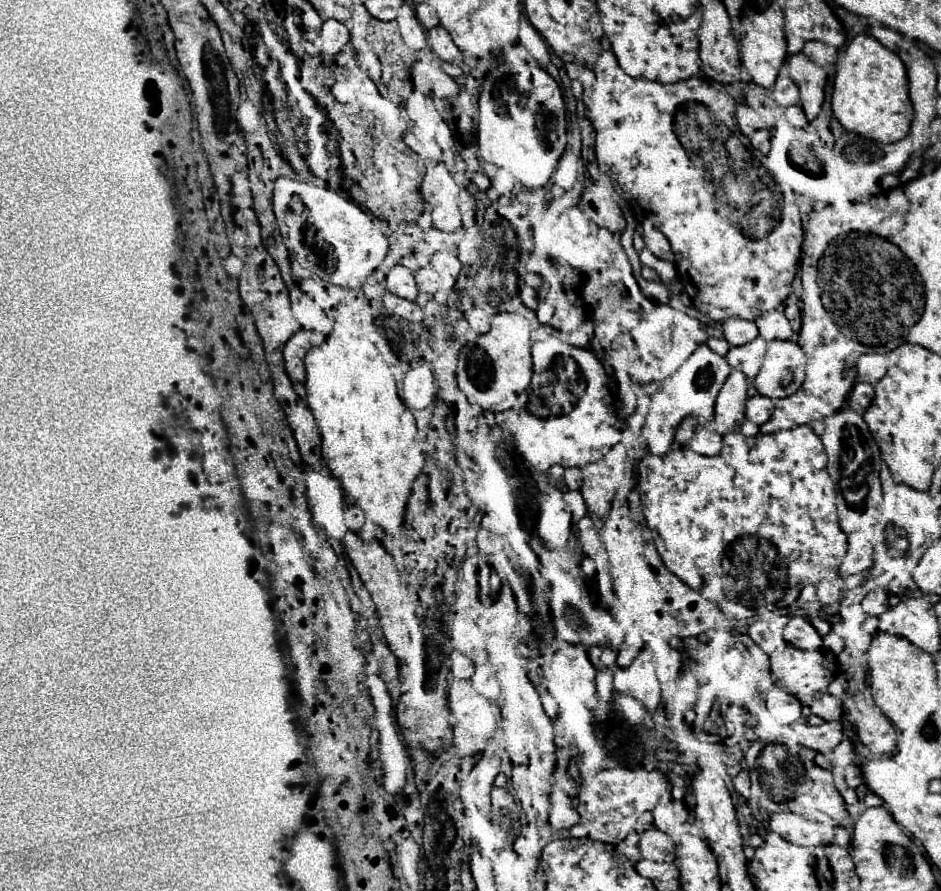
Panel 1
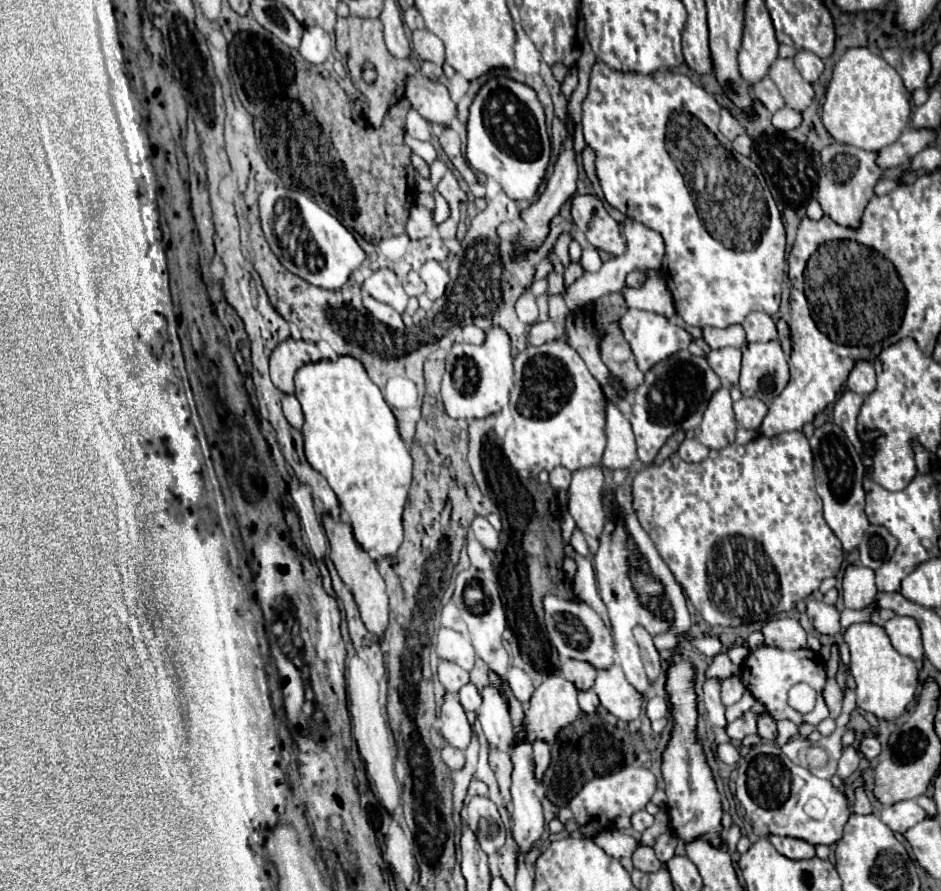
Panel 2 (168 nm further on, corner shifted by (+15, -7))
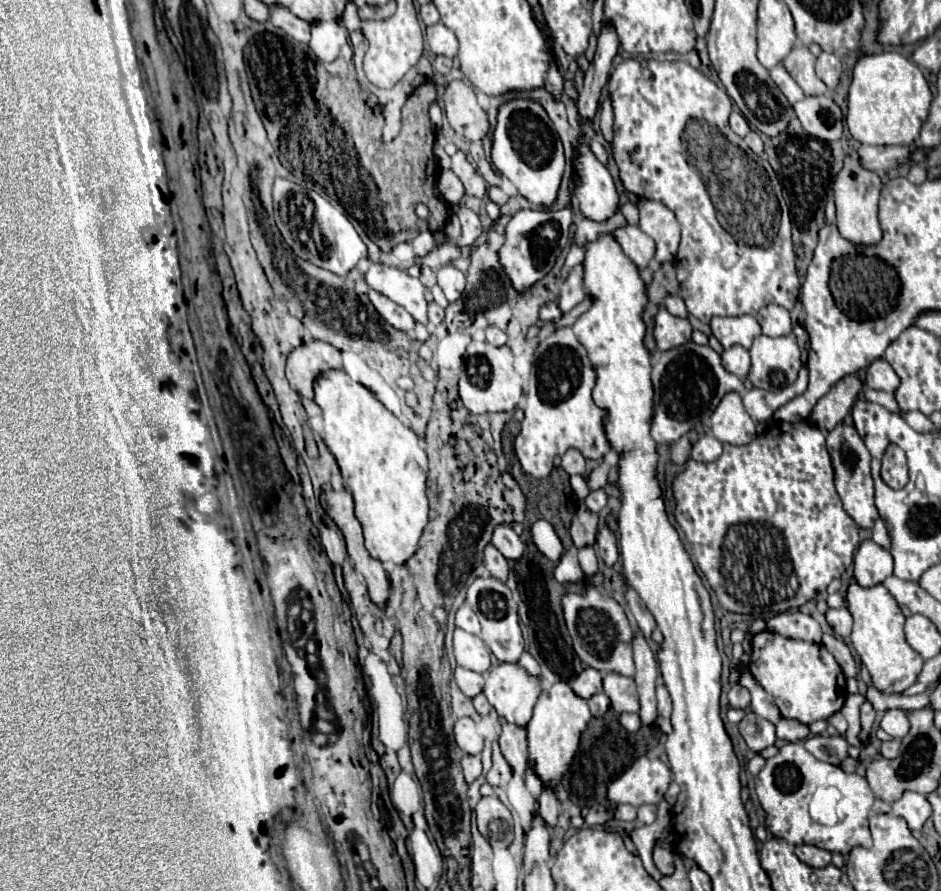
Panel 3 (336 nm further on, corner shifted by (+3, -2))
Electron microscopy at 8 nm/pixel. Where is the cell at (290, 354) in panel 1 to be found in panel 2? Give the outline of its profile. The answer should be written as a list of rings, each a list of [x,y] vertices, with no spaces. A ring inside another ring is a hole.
[[[286,339],[282,341],[270,355],[270,377],[272,383],[282,391],[282,393],[294,393],[294,373],[300,365],[308,361],[320,361],[322,355],[318,347],[312,341],[296,341],[296,339]]]

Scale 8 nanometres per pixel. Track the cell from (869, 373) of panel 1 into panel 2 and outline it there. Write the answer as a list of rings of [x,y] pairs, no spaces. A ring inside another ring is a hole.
[[[858,361],[848,375],[848,389],[858,395],[868,395],[876,389],[876,373],[870,361]]]

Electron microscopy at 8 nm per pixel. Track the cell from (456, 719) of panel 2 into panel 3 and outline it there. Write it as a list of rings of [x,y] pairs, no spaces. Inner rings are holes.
[[[460,718],[454,726],[454,736],[456,736],[456,744],[460,746],[460,750],[464,750],[466,754],[480,754],[484,747],[482,736],[476,730],[476,724],[472,718]]]

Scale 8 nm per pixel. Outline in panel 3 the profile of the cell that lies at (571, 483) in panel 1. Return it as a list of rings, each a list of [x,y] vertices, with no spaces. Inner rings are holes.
[[[570,448],[562,456],[562,468],[568,474],[584,474],[586,472],[586,458],[576,448]]]

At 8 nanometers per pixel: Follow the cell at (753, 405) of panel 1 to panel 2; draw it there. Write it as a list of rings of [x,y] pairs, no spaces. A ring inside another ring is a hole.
[[[742,397],[740,401],[734,403],[734,413],[736,413],[736,421],[740,427],[758,429],[758,425],[762,423],[760,415],[766,413],[766,405],[760,405],[760,401],[756,401],[756,397],[752,397],[752,399]]]

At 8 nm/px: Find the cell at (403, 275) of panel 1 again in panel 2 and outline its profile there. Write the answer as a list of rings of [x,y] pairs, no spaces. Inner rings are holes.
[[[390,269],[374,271],[364,281],[362,289],[366,293],[370,293],[374,299],[392,305],[398,313],[404,313],[406,303],[408,303],[408,295],[404,293],[404,289],[402,289],[402,285],[400,285],[400,281],[398,281],[394,271],[390,271]]]

